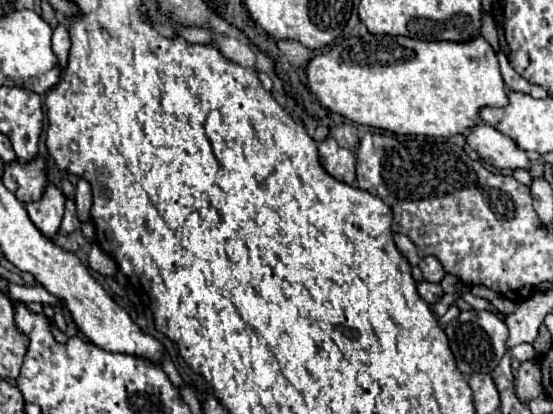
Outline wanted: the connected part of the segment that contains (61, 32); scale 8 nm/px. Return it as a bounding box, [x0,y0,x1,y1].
[52,24,70,68]

